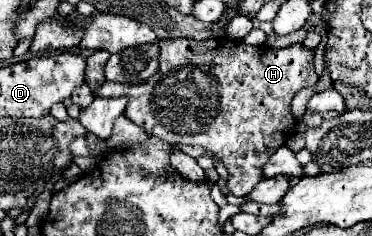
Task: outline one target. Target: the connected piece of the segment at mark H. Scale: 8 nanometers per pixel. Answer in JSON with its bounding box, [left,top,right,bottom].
[94,40,318,196]

